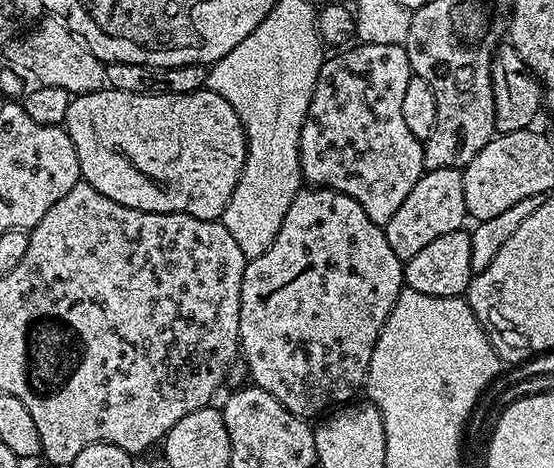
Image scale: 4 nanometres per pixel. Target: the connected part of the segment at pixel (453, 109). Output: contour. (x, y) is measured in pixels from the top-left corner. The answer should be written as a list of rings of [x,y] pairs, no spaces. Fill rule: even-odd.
[[[412,30],[407,32],[404,47],[407,58],[410,60],[413,75],[430,84],[437,105],[437,123],[434,124],[430,136],[424,140],[423,166],[425,171],[444,167],[463,169],[485,147],[496,132],[491,59],[485,58],[482,54],[477,58],[466,56],[461,59],[451,57],[441,59],[428,44],[412,42]]]

